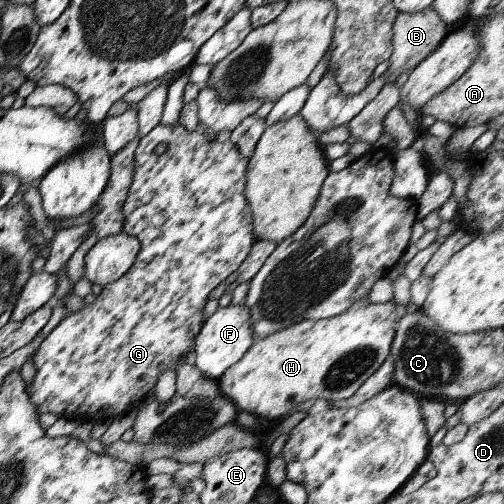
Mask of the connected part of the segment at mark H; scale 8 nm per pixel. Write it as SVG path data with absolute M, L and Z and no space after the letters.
M368 298L354 301L344 312L327 319L306 319L284 330L254 341L242 358L228 367L219 378L220 394L226 396L238 412L250 412L260 418L280 419L306 401L350 398L382 366L391 351L396 328L396 307L392 300L371 303Z

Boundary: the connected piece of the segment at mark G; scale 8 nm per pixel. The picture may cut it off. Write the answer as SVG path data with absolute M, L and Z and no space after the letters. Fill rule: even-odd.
M158 123L146 136L137 142L134 153L134 174L132 184L129 186L127 197L121 206L123 212L123 231L135 236L140 241L141 247L132 266L120 278L117 278L108 286L103 286L100 294L94 302L86 303L81 310L68 311L66 316L54 327L54 330L40 343L34 355L34 368L36 373L29 382L26 390L30 402L42 413L52 413L58 418L74 417L94 419L97 422L112 421L114 417L128 414L131 410L138 410L146 394L150 394L158 382L158 376L164 370L176 370L183 363L189 351L193 350L196 337L202 330L204 319L204 306L208 302L210 292L221 282L224 282L232 272L237 271L246 260L252 245L255 243L253 231L253 212L250 203L244 196L247 183L247 166L250 158L243 157L236 145L228 139L219 142L216 139L209 140L201 129L188 131L182 124L166 126ZM166 143L166 150L162 154L156 154L156 146Z

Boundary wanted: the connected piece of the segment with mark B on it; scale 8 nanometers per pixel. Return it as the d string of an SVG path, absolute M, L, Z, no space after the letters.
M427 6L424 10L407 13L399 11L393 22L393 53L391 54L390 66L386 71L388 75L387 83L396 81L404 70L412 70L420 64L433 50L444 40L447 35L447 24L432 6Z

